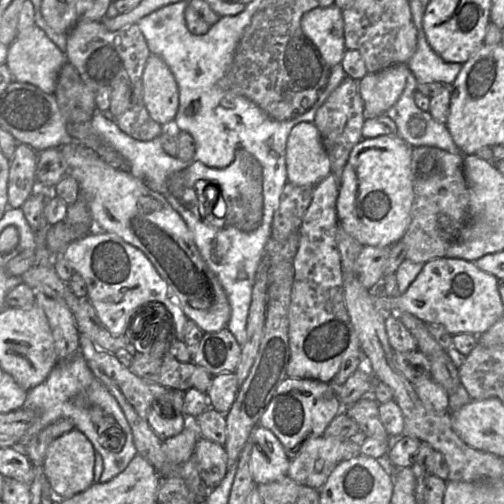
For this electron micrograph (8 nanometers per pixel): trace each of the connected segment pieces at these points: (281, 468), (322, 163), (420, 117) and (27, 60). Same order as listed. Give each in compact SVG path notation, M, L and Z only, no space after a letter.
M257 426L251 433L250 471L255 485L267 484L288 477L290 460L272 431Z
M311 122L295 125L286 144L287 180L315 186L331 173L329 156L319 130Z
M410 71L400 98L385 113L396 123L398 135L412 147L433 146L453 154L461 153L446 125L416 105L414 92L417 84Z
M36 24L18 33L16 39L8 47L5 64L15 81L29 83L46 94L54 94L59 73L68 63L62 52Z

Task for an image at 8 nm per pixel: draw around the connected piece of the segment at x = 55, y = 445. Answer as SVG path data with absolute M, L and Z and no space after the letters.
M76 428L50 442L42 468L56 499L71 498L94 483L95 452L89 439Z

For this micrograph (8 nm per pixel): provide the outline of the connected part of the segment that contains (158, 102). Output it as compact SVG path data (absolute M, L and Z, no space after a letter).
M149 55L142 86L143 100L151 118L161 126L173 121L179 107L178 86L172 71L158 55Z

